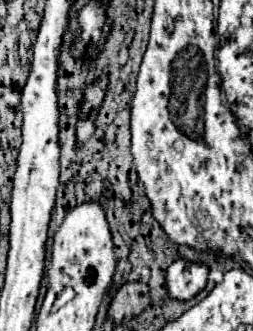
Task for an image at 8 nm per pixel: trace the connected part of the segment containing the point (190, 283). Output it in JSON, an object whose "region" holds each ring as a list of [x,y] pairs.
{"region":[[[176,260],[166,272],[166,290],[172,300],[186,302],[192,300],[206,288],[208,268],[202,264],[192,264],[186,260]]]}

